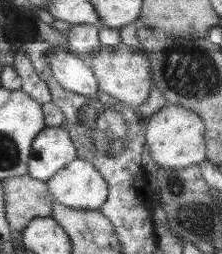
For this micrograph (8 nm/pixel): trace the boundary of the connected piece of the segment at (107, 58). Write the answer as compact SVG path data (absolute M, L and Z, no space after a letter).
M124 43L118 46L103 46L101 50L92 55L93 69L98 76L100 89L111 95L114 101L122 101L128 105L142 108L148 103L152 95L152 78L156 78L150 70L150 61L142 50L132 49Z

